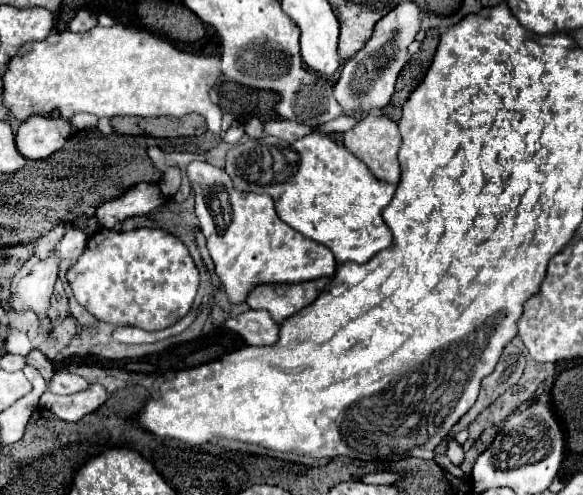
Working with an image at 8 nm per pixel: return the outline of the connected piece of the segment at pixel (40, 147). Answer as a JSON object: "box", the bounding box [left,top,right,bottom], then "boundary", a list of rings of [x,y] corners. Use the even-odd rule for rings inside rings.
{"box":[16,116,70,160],"boundary":[[[30,116],[16,134],[16,146],[24,158],[40,160],[60,150],[70,136],[68,120],[50,116]]]}

